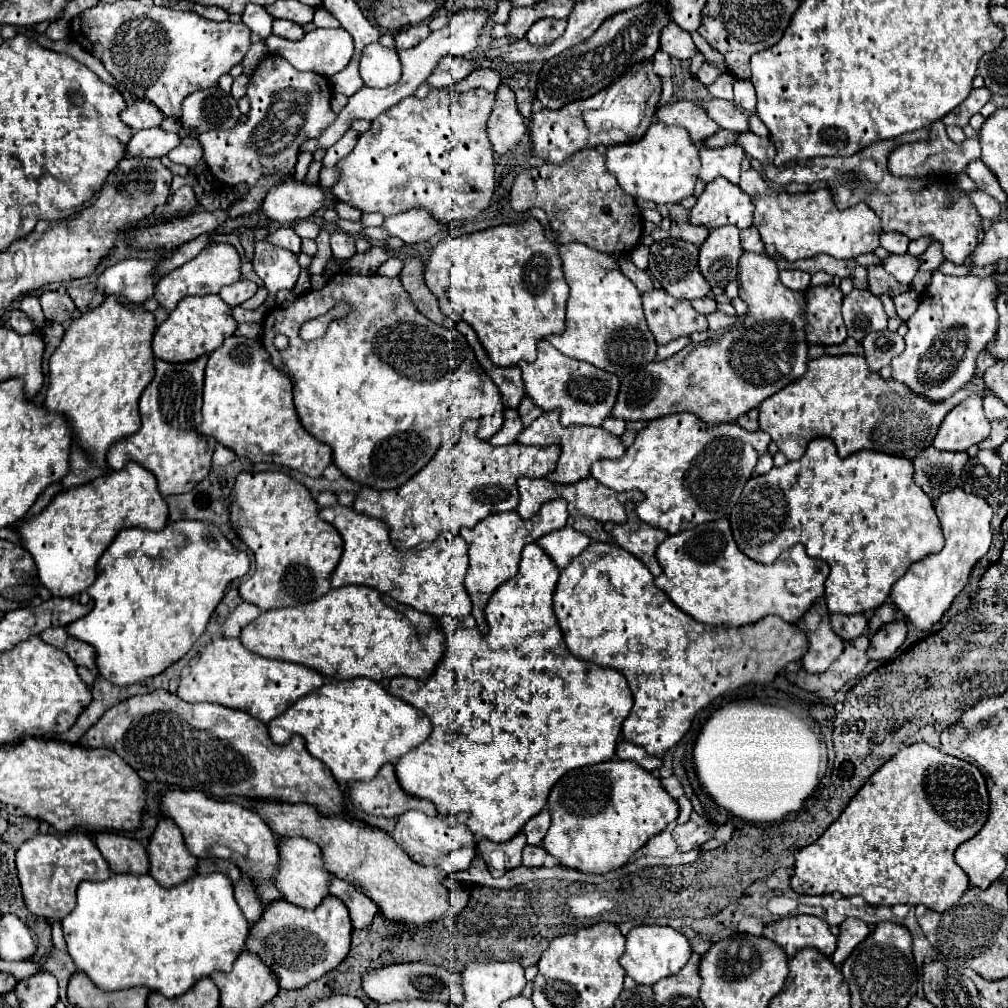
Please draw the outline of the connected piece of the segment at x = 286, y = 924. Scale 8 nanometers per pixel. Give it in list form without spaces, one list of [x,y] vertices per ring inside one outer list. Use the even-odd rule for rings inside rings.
[[[324,898],[318,908],[306,910],[286,900],[276,900],[264,906],[262,916],[250,924],[246,950],[256,954],[278,978],[280,988],[298,990],[308,982],[320,978],[324,972],[334,970],[350,950],[352,924],[348,908],[338,898]]]

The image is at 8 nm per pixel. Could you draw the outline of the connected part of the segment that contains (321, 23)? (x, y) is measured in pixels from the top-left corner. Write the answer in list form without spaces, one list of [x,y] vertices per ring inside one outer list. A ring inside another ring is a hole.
[[[316,8],[316,12],[314,12],[313,23],[318,28],[338,28],[340,26],[340,22],[326,10],[326,8]]]

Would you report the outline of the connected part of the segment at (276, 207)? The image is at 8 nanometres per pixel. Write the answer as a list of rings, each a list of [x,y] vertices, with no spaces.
[[[288,180],[268,190],[262,210],[270,220],[286,224],[294,220],[306,220],[322,206],[324,192],[318,184],[308,184],[306,180]]]

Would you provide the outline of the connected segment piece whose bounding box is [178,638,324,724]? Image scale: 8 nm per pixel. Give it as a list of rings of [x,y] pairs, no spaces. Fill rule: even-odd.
[[[216,638],[200,654],[196,664],[192,664],[190,674],[180,678],[178,696],[184,702],[212,702],[226,708],[236,708],[248,712],[260,722],[268,724],[272,718],[280,716],[292,702],[310,694],[324,684],[324,676],[300,664],[288,664],[280,660],[266,660],[250,650],[246,650],[240,638]]]

